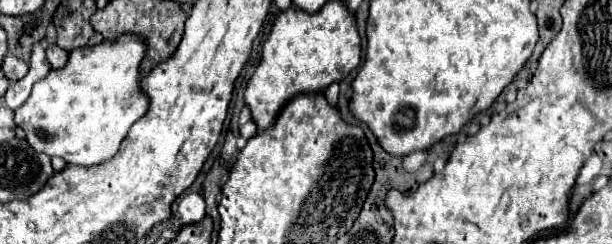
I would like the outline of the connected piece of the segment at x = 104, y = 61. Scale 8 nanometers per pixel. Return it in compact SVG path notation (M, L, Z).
M122 34L114 40L102 40L96 46L72 50L64 68L50 70L46 78L36 82L30 98L16 110L16 124L24 128L28 144L36 152L60 156L68 164L94 166L110 160L120 142L126 138L130 126L148 110L148 96L140 88L140 62L146 54L146 38L138 34Z

